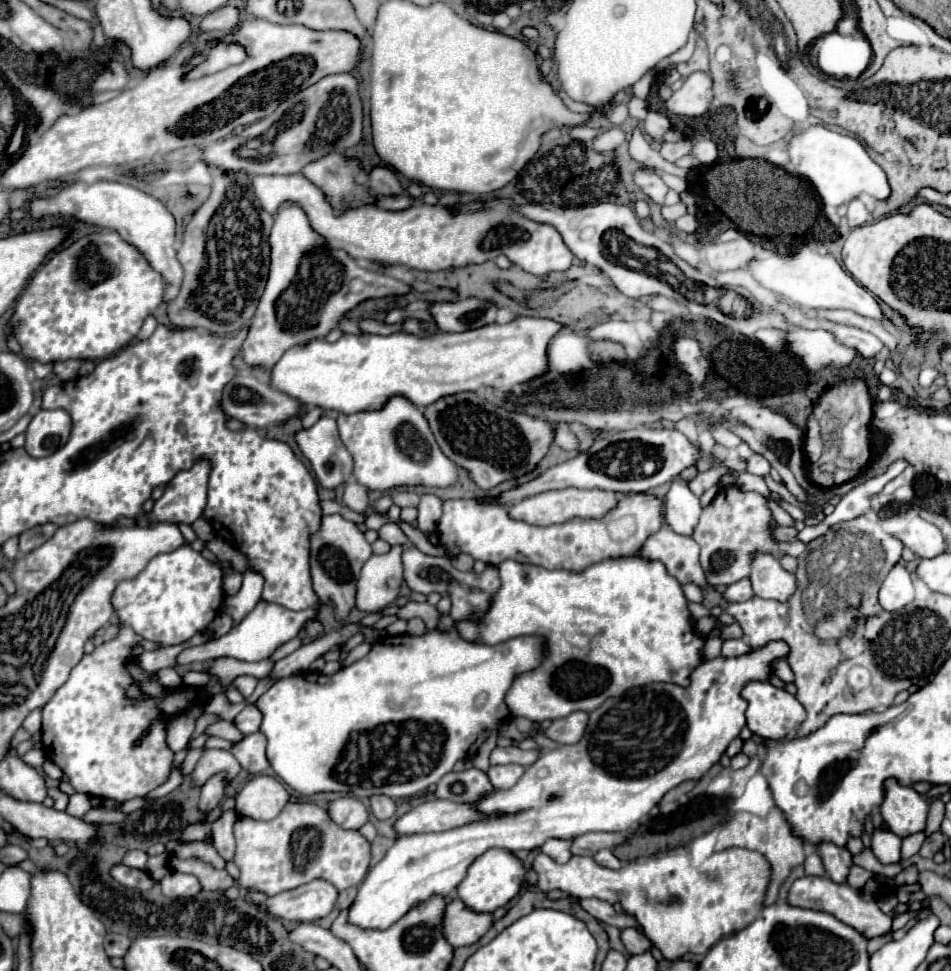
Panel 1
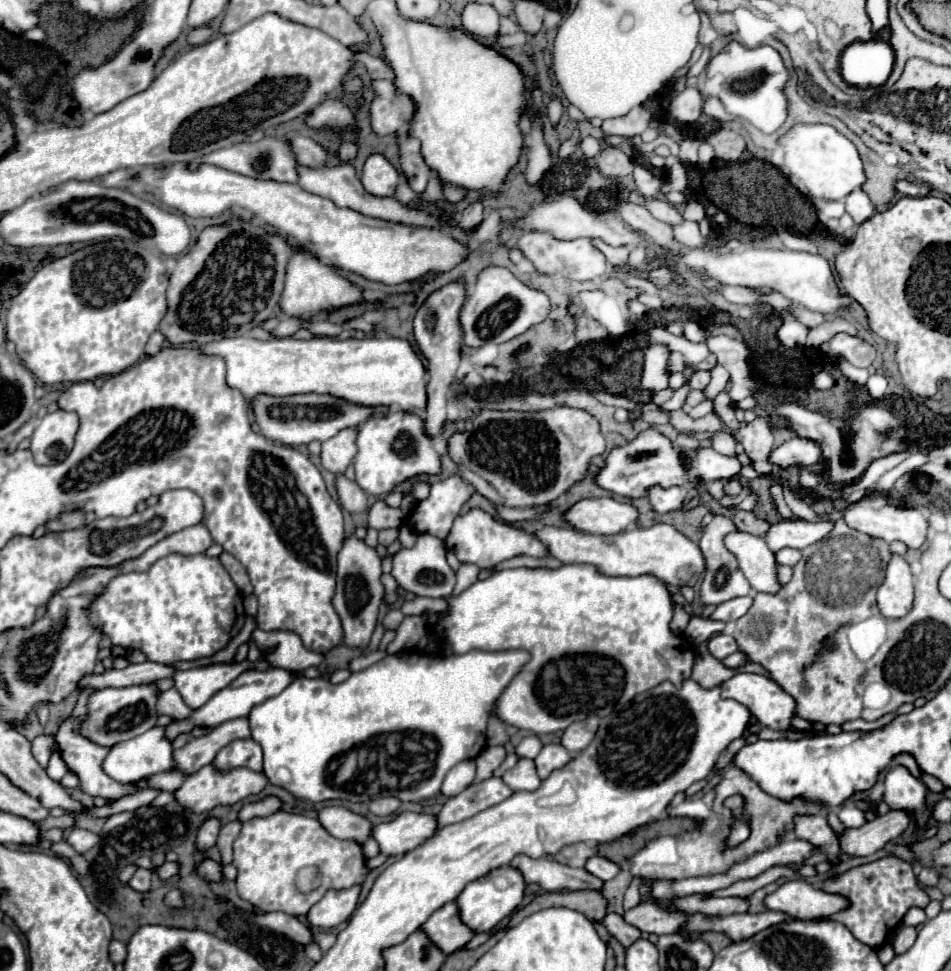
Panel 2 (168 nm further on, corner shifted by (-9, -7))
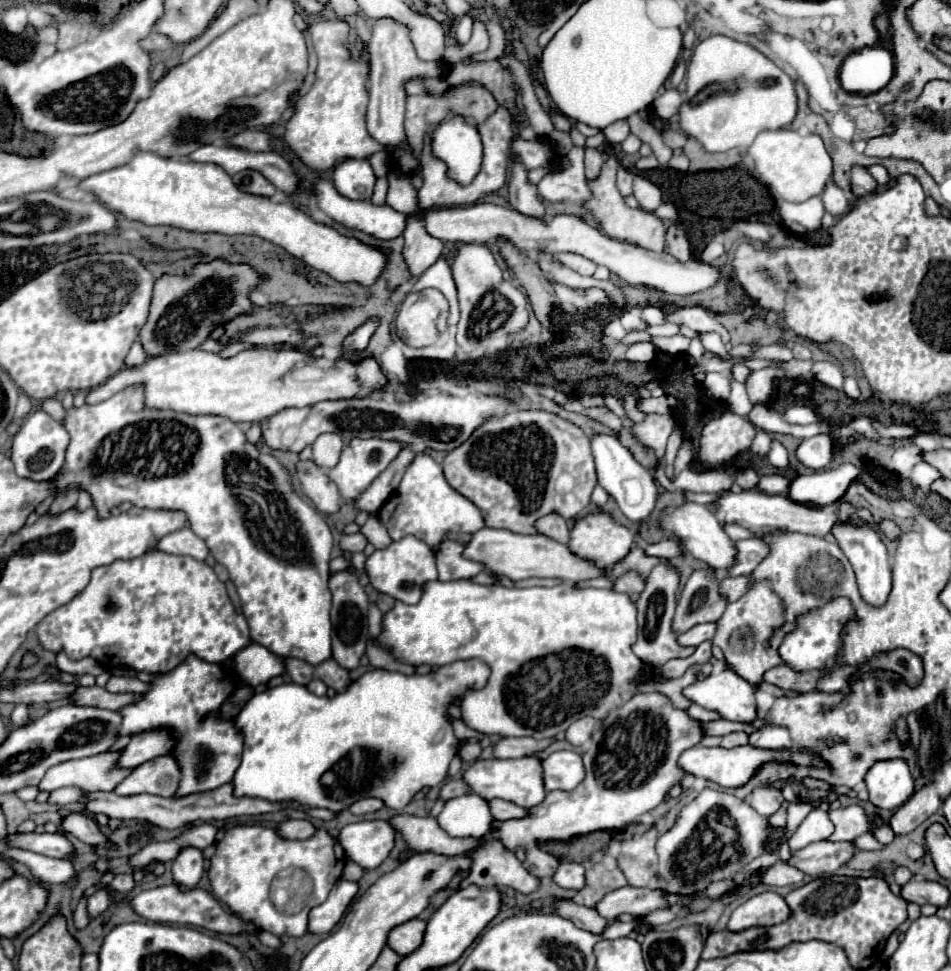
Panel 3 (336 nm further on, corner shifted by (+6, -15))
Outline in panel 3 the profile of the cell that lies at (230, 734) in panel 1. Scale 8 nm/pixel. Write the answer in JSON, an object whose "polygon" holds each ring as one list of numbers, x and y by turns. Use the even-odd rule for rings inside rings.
{"polygon":[[91,686,91,688,77,688,77,692,73,694,73,702,75,704,85,704,85,706,99,706,99,708,107,708,107,710,117,710,123,708,125,704,133,704,133,700,137,700,139,694,135,692,121,692,121,694,113,694,105,688,99,686]]}

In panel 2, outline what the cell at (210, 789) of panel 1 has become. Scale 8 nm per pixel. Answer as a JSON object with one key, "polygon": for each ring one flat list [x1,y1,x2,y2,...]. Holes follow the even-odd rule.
{"polygon":[[210,818,202,824,202,828,198,830,198,836,196,836,196,850,198,852,208,852,214,844,216,844,216,838,218,838,218,830,220,830,220,822,216,818]]}

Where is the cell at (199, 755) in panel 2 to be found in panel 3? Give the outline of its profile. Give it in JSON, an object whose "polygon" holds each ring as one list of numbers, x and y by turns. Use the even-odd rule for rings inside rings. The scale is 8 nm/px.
{"polygon":[[163,754,137,766,115,788,115,794,133,796,147,792,157,796,173,796,177,792,179,782,181,782,181,766,177,764,177,758,171,754]]}

